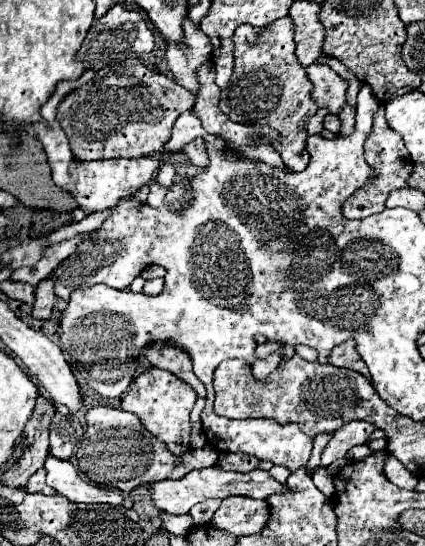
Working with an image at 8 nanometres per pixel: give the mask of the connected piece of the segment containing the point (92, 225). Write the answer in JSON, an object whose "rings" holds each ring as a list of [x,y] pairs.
{"rings":[[[101,210],[101,212],[93,212],[93,214],[85,216],[81,222],[75,222],[77,234],[79,234],[79,232],[91,232],[91,230],[97,230],[97,228],[103,224],[103,220],[105,220],[107,216],[111,216],[111,214],[113,214],[113,210]]]}

